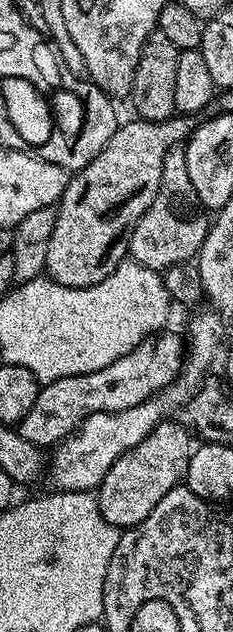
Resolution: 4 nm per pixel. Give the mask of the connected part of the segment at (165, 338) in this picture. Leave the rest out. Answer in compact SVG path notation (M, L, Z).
M170 329L155 333L146 339L132 353L112 361L112 365L104 365L104 369L96 369L96 373L84 373L83 375L73 375L72 377L60 377L51 379L39 390L36 397L36 405L24 413L24 417L16 424L16 430L22 434L24 441L32 441L32 445L43 449L53 448L55 445L68 438L85 419L92 417L92 413L101 411L123 411L132 409L144 401L148 401L152 396L163 391L171 381L181 371L184 362L184 339L178 335L173 335Z

